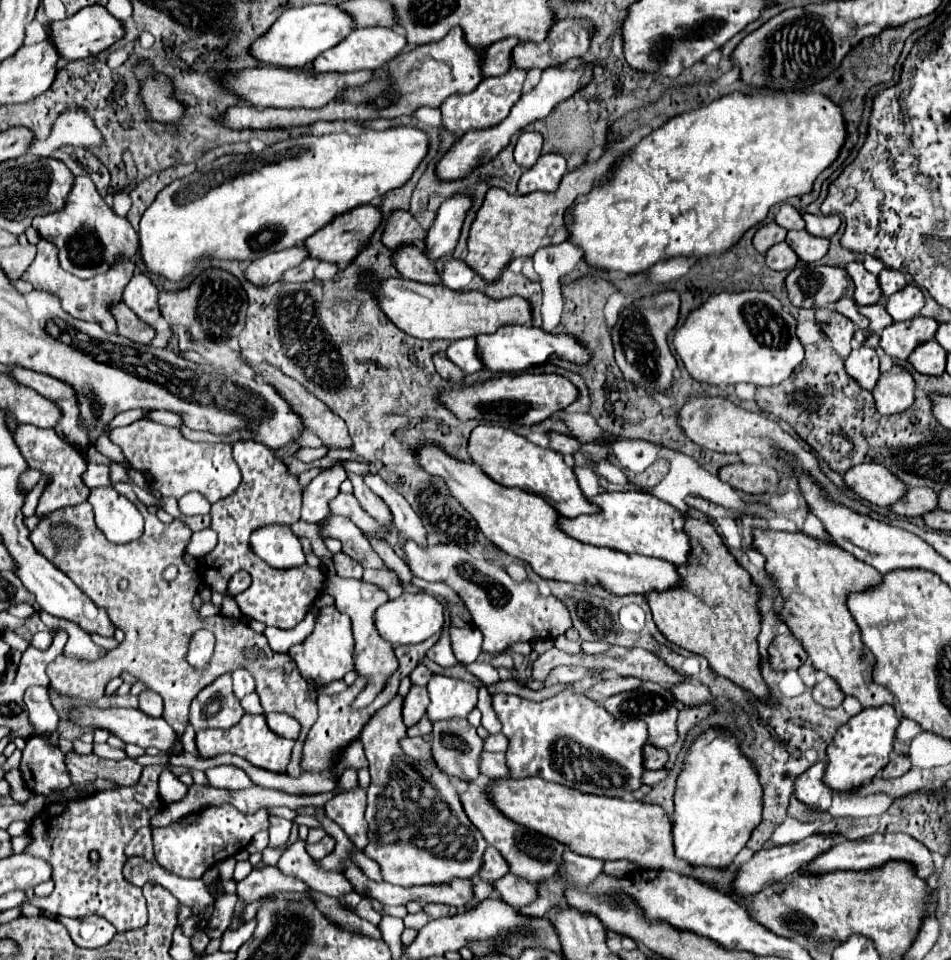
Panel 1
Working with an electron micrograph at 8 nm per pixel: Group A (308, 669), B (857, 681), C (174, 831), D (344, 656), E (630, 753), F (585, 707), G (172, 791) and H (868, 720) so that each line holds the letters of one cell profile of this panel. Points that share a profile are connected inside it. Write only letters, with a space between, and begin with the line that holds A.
A D
B
C
E F
G
H

